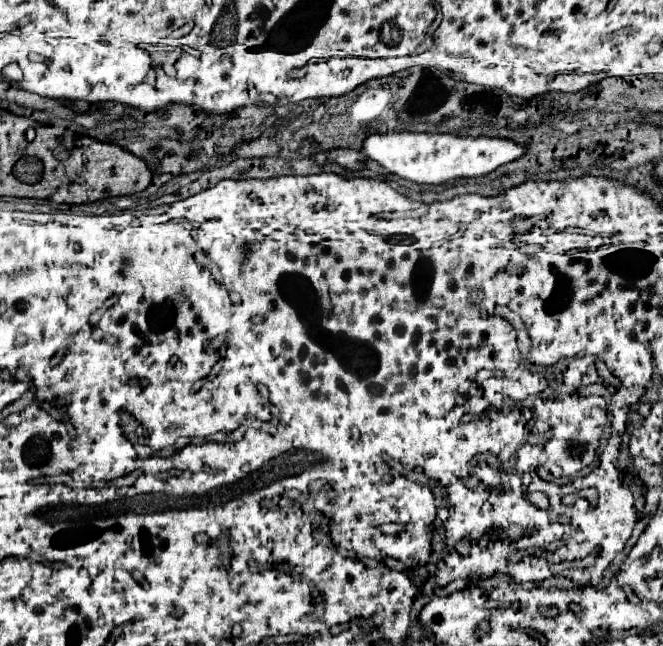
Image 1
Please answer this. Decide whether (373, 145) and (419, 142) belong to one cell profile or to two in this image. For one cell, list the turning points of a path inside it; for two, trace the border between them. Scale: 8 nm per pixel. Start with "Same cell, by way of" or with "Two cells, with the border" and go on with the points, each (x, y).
Same cell, by way of (397, 151)

